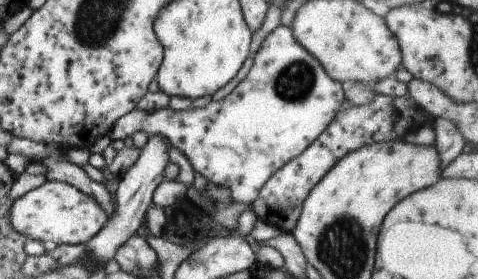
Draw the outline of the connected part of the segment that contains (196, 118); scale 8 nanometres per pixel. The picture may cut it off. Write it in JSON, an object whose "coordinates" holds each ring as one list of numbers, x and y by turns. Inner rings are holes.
{"coordinates":[[280,25,262,41,244,80,223,99,211,100,204,107,179,111,170,106,156,111,136,108,123,115,107,137,115,141,134,138,136,131,146,131,151,135,162,134,187,157,195,171,214,184,225,185,233,193,234,202,252,203,265,181,292,158,300,155,330,125,336,114,343,109,344,99,346,96,342,84,332,79,322,64,296,41,289,27]]}

